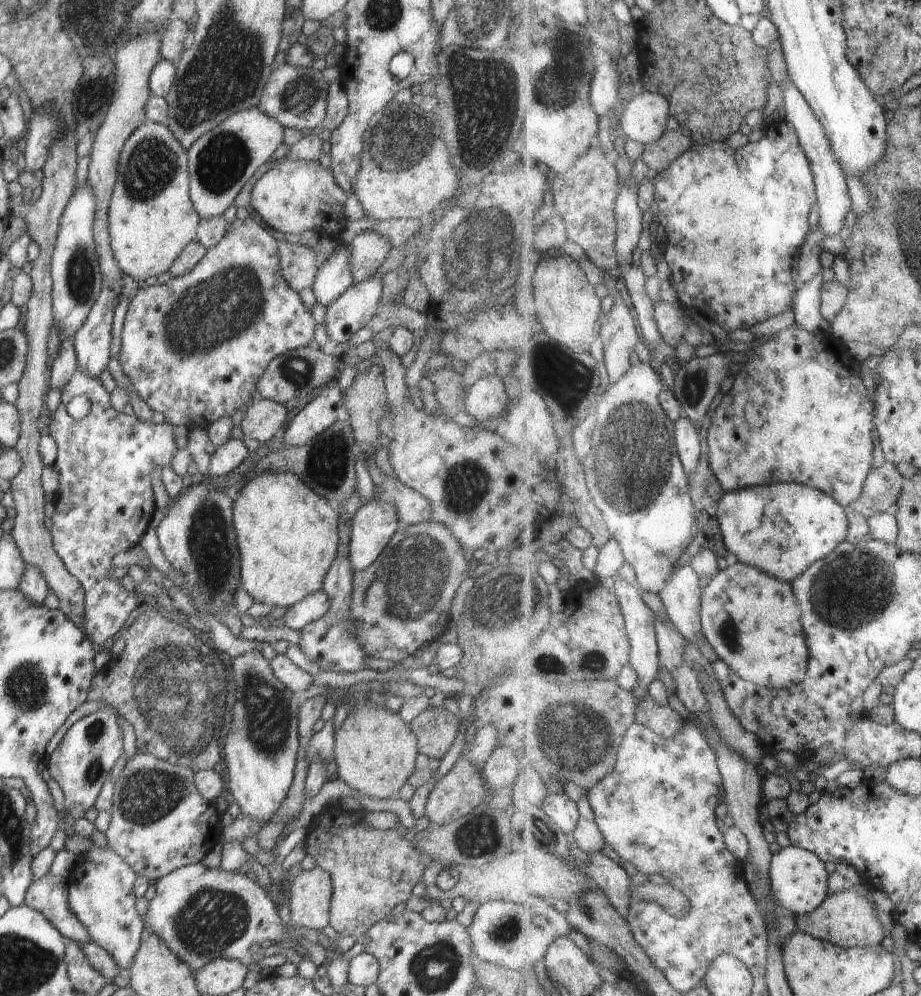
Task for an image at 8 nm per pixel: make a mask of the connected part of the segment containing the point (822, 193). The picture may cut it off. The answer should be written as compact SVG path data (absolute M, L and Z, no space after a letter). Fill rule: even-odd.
M789 78L783 92L783 106L787 111L786 120L799 132L801 143L808 153L808 158L812 161L812 170L815 172L819 196L820 227L824 228L828 237L842 234L844 224L846 224L846 216L852 210L852 198L850 197L850 190L848 190L848 180L846 180L847 174L840 160L838 160L836 152L834 152L832 140L830 140L822 120L820 120L806 96L802 94L800 88Z

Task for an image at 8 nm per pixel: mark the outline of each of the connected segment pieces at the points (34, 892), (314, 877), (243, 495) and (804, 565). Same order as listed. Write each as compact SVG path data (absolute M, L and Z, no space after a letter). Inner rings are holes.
M50 873L33 882L25 895L25 906L40 912L60 934L76 944L92 941L69 906L69 884Z
M316 866L313 870L302 870L292 878L290 885L291 923L294 928L319 930L329 925L333 885L330 876Z
M292 472L286 473L258 473L252 476L238 491L233 500L233 524L237 535L237 544L241 555L241 582L245 592L248 592L255 602L273 607L289 608L309 596L323 590L324 578L332 567L339 550L339 517L336 508L328 503L322 496L312 491L302 480Z
M804 484L758 485L729 492L722 499L719 517L734 560L761 567L787 583L848 541L851 528L848 509L839 500Z

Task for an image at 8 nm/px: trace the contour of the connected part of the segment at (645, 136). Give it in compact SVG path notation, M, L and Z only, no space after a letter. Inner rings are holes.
M643 92L626 107L621 126L628 139L651 145L667 133L671 112L667 96Z

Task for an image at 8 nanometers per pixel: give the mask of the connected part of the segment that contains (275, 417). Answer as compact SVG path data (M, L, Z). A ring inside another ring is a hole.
M269 399L255 400L242 420L242 433L262 444L271 440L286 422L288 411L283 405Z

